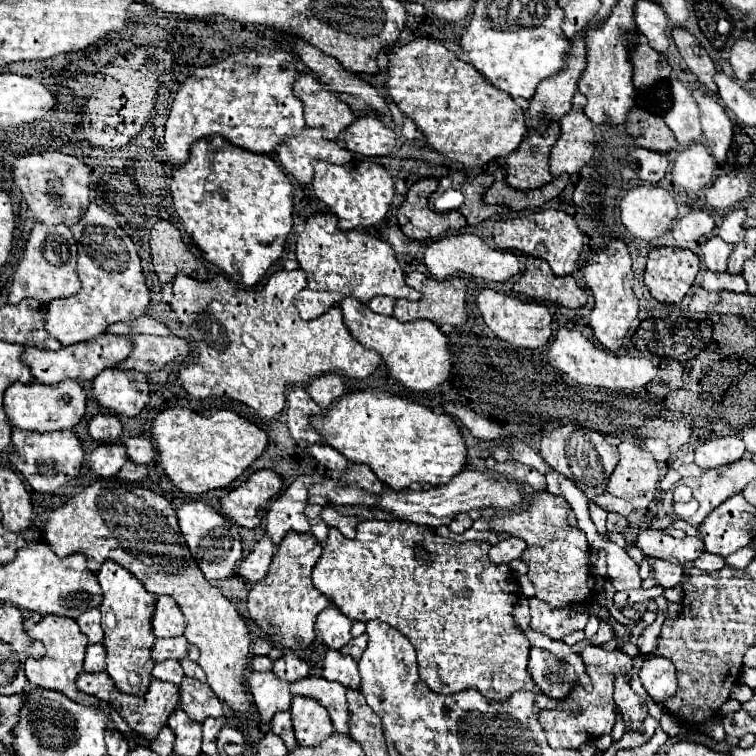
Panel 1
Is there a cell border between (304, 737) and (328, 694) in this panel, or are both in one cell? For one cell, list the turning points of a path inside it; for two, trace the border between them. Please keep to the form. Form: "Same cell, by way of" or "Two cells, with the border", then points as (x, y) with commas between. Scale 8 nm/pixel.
Two cells, with the border (293, 696), (303, 695), (306, 697), (313, 697), (314, 699), (316, 699), (316, 701), (321, 702), (321, 704), (328, 710), (335, 732)

